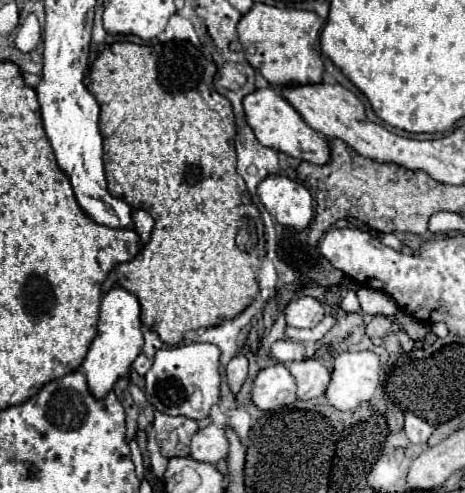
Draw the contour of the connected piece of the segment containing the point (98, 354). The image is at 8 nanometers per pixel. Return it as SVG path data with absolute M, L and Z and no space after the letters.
M114 285L102 299L100 305L100 323L98 323L98 335L94 337L90 351L82 363L82 371L88 379L90 393L96 399L102 399L108 391L112 391L112 385L118 381L120 375L126 375L132 361L142 353L144 337L140 331L140 303L138 299L128 293L124 287Z

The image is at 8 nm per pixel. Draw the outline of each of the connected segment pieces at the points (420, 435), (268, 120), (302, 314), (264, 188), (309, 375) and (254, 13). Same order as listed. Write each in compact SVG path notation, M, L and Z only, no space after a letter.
M406 413L404 417L404 433L412 443L426 443L428 437L432 435L434 427L428 425L424 419L416 417L414 413Z
M274 87L256 89L254 93L246 95L246 99L242 99L242 105L244 105L248 125L254 129L256 139L264 147L270 147L274 151L282 151L282 153L286 153L290 157L298 157L302 161L310 161L310 163L316 163L316 165L324 165L324 163L330 161L330 145L328 145L328 141L322 135L318 135L312 127L306 125L306 121L280 95L278 89L274 89Z
M298 297L286 307L286 323L290 327L316 327L324 317L324 307L314 297Z
M286 175L266 177L258 185L258 197L266 211L284 227L302 231L310 225L314 207L310 191Z
M306 357L302 361L288 363L286 367L296 377L298 399L314 399L314 397L324 395L328 381L330 381L330 373L326 371L326 367L318 359Z
M254 3L252 9L238 21L238 37L248 63L258 69L274 87L292 83L320 83L324 65L320 59L318 35L324 21L318 19L320 17L312 11L278 9L264 3Z

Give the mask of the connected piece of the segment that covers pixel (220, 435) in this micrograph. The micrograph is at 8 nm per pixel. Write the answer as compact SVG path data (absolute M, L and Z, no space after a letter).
M208 425L200 429L190 443L190 457L204 463L218 463L228 455L228 439L226 431L216 425Z

